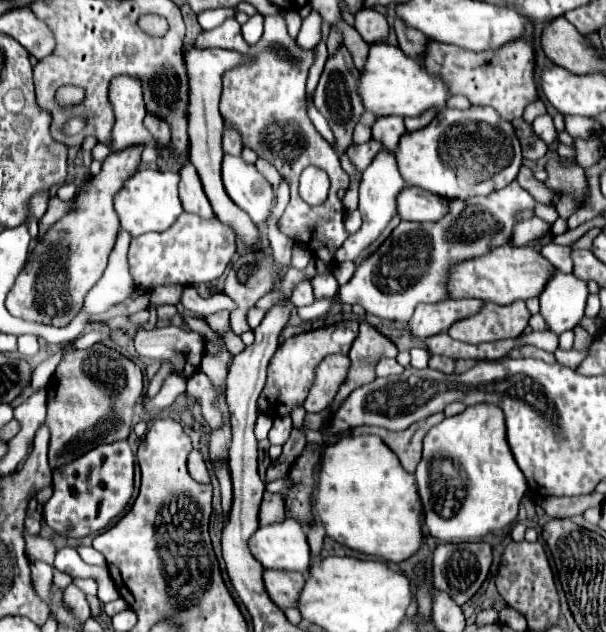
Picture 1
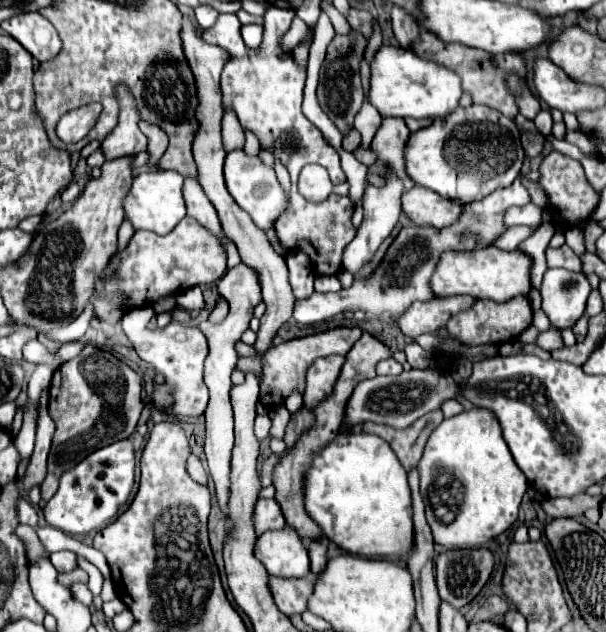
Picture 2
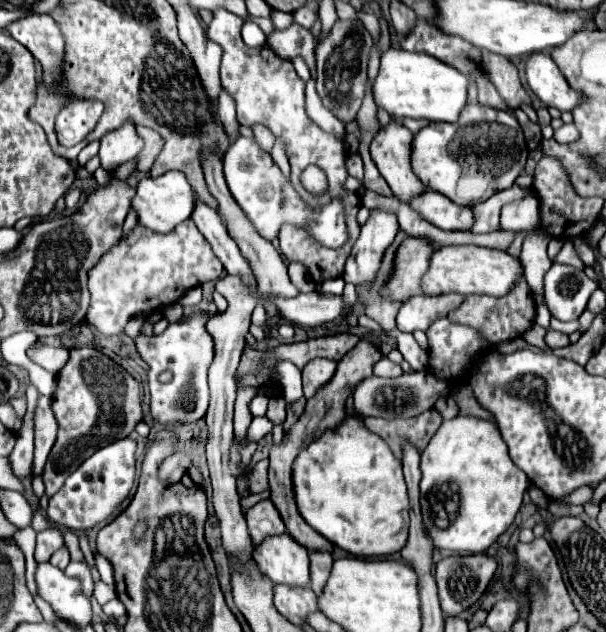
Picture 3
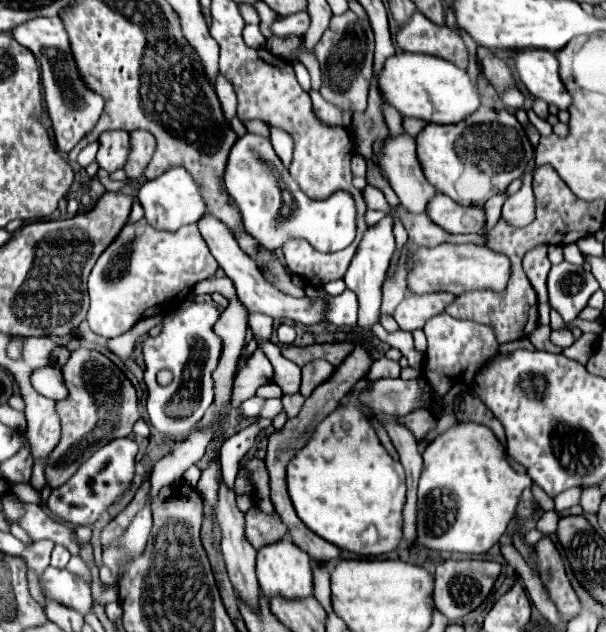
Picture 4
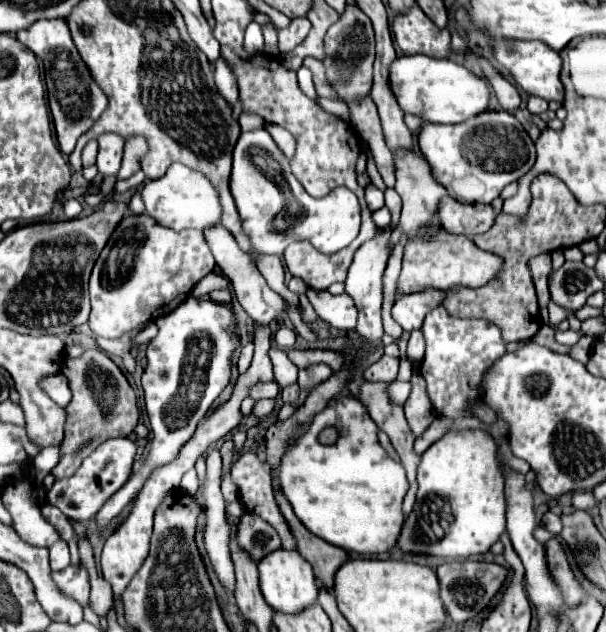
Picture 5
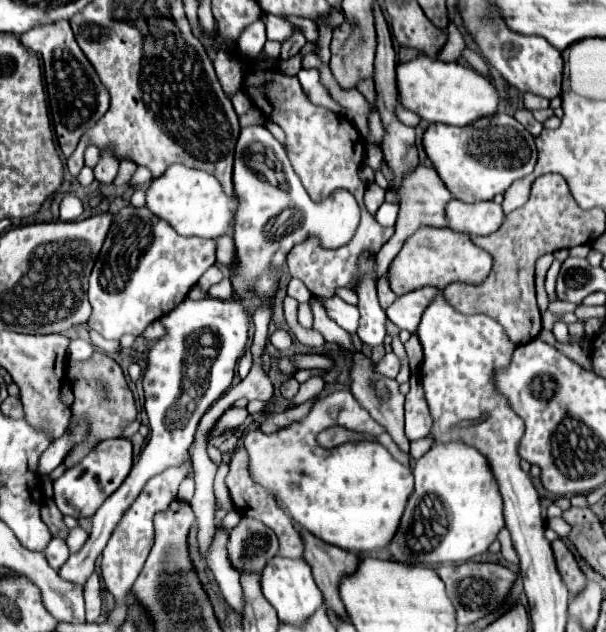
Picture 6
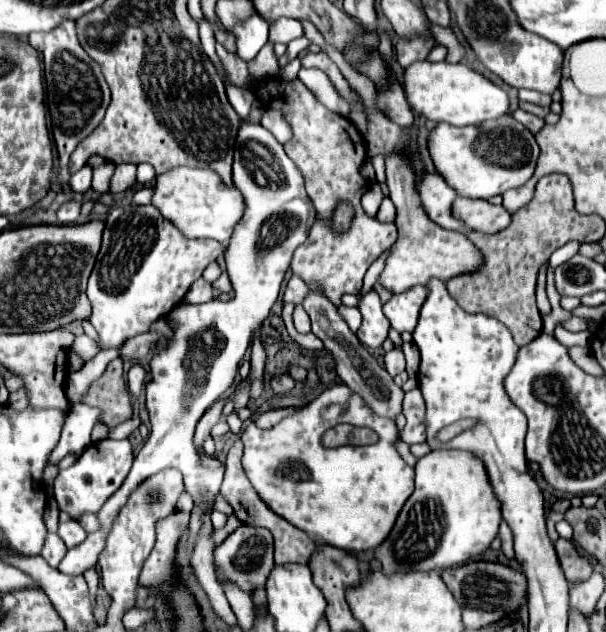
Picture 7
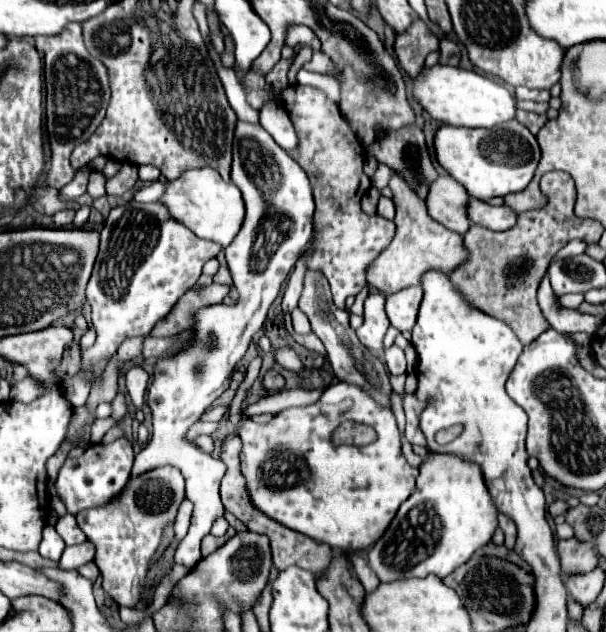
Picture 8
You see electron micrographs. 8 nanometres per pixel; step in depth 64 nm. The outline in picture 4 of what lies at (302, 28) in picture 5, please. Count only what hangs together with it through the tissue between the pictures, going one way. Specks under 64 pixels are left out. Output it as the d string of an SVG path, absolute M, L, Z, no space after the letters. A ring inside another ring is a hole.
M298 12L298 14L292 14L288 18L284 18L282 22L274 22L272 24L272 32L280 38L286 38L286 36L296 36L296 38L302 38L306 34L310 26L310 18L306 12Z

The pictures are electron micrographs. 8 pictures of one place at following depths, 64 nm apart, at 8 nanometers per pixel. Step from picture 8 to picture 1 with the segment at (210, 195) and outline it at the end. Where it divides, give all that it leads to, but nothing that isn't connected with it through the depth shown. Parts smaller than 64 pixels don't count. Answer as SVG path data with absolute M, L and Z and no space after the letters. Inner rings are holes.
M152 168L138 170L116 194L114 206L120 216L122 228L128 230L132 236L140 236L146 232L164 232L184 212L178 198L178 172L162 172Z

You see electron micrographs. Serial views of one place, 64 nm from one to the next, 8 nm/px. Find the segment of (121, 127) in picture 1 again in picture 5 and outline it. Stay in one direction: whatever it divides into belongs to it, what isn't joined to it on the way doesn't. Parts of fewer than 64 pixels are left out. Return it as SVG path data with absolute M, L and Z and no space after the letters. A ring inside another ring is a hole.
M104 134L98 138L100 150L98 150L98 162L96 168L102 176L116 176L120 170L120 160L122 160L122 148L124 140L122 136L114 134Z

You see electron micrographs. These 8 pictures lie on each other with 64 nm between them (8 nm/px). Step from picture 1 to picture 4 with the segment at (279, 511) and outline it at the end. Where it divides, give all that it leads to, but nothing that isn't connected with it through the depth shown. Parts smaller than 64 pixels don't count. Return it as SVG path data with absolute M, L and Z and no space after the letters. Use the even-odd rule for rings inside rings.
M250 508L246 512L246 540L256 548L264 548L266 544L274 544L286 536L286 526L280 520L260 512L258 508Z

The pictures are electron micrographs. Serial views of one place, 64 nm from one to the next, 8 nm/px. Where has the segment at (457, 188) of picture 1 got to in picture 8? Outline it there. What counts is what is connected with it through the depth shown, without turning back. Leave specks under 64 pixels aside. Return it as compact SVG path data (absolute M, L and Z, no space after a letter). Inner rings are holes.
M518 120L498 124L490 130L484 128L460 128L444 124L434 138L436 158L440 166L456 178L472 198L488 200L494 196L508 196L512 192L522 192L538 166L540 148L536 138Z

